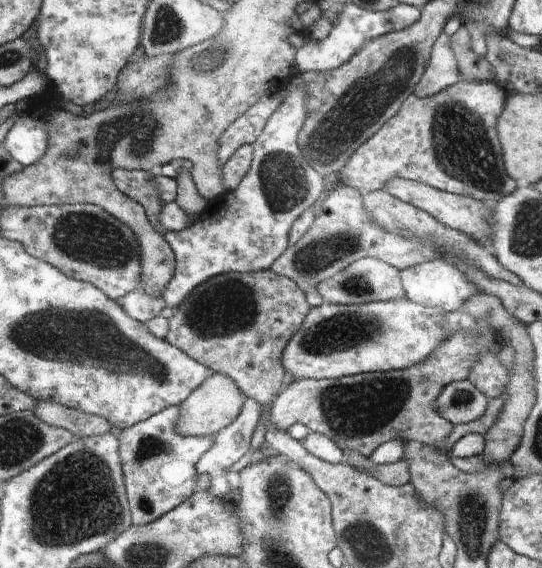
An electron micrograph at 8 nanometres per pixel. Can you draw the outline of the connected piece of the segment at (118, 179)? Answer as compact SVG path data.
M111 168L110 179L121 193L125 193L131 200L144 207L154 228L163 233L165 229L160 224L159 216L165 203L158 196L158 187L154 184L153 174L154 171Z

